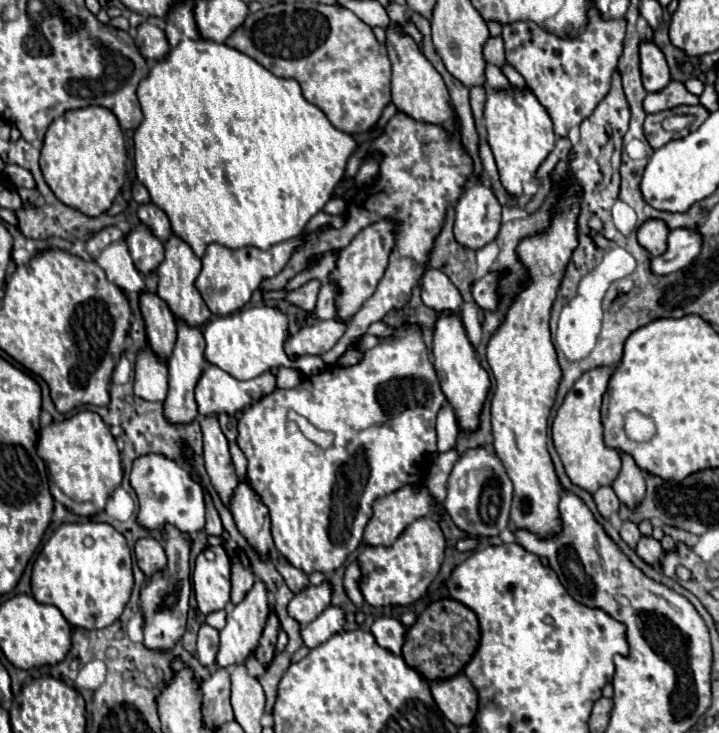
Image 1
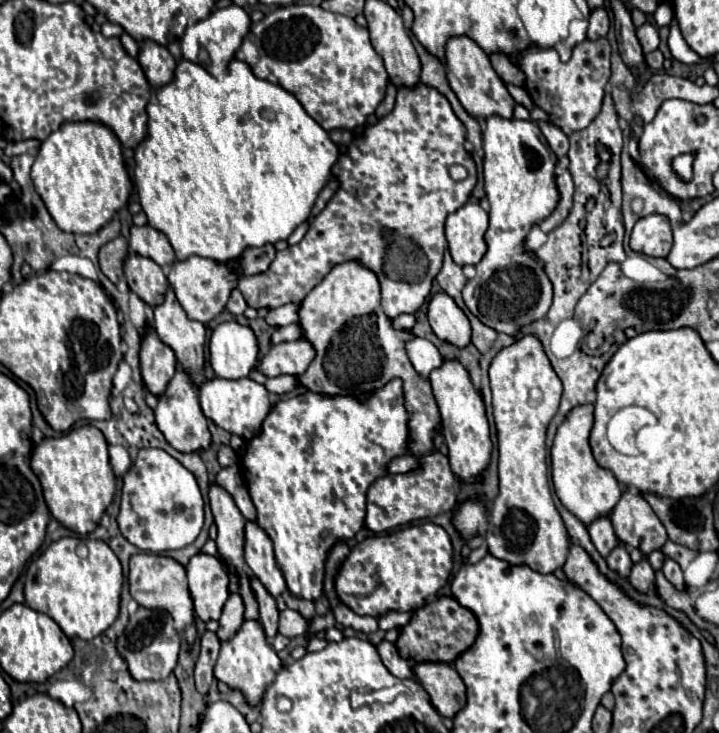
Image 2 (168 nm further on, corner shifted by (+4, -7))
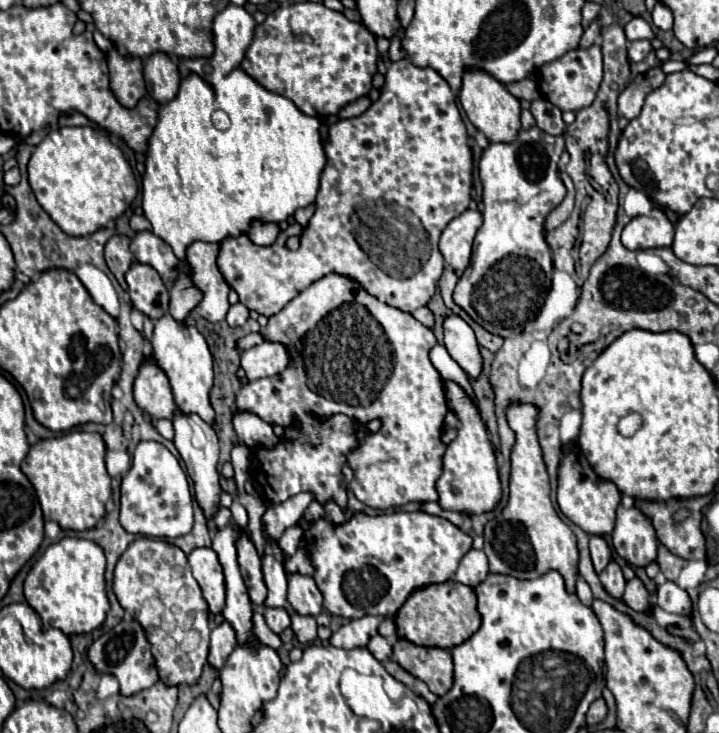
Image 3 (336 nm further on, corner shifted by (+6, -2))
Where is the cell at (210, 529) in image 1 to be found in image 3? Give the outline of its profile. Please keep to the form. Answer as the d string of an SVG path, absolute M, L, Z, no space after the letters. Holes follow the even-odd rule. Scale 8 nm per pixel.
M254 611L254 613L252 613L252 631L254 631L254 635L256 635L262 643L266 643L268 647L278 649L278 647L282 645L280 637L278 637L274 631L268 629L268 625L266 625L266 621L264 621L264 615L262 615L260 611Z

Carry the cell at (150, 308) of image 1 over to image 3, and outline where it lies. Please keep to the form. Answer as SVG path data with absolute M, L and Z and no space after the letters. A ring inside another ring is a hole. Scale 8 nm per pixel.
M152 357L144 359L138 369L134 399L150 419L170 419L172 411L176 409L170 379Z

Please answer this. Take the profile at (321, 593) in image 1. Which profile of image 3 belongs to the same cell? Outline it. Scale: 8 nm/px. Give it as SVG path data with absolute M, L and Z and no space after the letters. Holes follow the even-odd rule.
M266 607L262 611L268 627L274 631L274 633L282 633L284 629L290 627L290 615L286 609L280 609L280 607Z

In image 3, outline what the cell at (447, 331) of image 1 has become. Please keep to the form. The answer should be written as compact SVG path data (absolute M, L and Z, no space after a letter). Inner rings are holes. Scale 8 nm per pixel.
M444 381L442 389L446 395L446 405L458 417L460 427L458 427L456 439L446 445L444 471L438 479L438 495L440 495L438 503L444 509L456 509L466 515L492 511L502 497L502 489L500 489L500 479L498 479L496 457L494 457L494 449L492 449L490 437L488 437L486 425L474 405L474 401L458 383Z

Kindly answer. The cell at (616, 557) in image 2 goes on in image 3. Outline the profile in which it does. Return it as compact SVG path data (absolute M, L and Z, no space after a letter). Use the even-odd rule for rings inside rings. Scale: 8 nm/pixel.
M612 559L612 561L606 565L606 569L600 573L600 581L602 581L602 585L606 587L606 591L608 591L612 597L620 599L620 595L624 593L626 579L624 579L624 575L622 575L622 567L620 567L614 559Z

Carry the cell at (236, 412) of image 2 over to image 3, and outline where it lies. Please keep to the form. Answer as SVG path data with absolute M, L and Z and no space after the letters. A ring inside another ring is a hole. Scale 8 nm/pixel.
M234 411L232 423L238 433L238 441L248 447L274 447L274 443L278 443L272 427L250 411Z

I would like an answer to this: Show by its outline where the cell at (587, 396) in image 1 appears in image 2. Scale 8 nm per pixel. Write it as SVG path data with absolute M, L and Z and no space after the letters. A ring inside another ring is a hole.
M584 404L574 408L568 418L558 426L554 444L552 444L552 482L554 492L560 498L562 506L572 512L584 526L590 526L594 520L610 516L612 508L618 504L622 490L614 478L614 474L606 468L600 468L592 456L588 436L594 424L592 404Z

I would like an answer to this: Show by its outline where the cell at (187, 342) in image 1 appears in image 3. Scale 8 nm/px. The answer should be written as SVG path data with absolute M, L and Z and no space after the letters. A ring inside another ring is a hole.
M174 411L172 415L172 425L174 425L174 445L180 453L180 457L186 463L188 475L194 481L194 491L200 507L204 509L206 517L214 517L218 511L218 497L222 493L220 483L218 483L218 437L206 421L202 421L198 415L184 415L180 411Z

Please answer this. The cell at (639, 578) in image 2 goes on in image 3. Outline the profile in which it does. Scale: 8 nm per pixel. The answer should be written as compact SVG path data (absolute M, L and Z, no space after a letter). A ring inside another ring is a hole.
M634 577L626 583L626 591L622 595L622 599L636 611L646 611L650 607L648 601L648 591L644 587L644 583L640 581L640 577Z

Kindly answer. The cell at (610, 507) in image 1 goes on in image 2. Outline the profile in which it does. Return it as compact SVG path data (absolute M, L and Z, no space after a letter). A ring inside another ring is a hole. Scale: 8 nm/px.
M600 518L600 520L592 522L588 526L588 532L590 532L592 544L596 546L596 550L600 552L602 558L606 558L608 552L618 546L618 538L616 538L614 528L612 528L612 522L608 518Z

